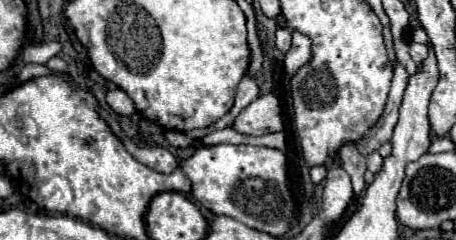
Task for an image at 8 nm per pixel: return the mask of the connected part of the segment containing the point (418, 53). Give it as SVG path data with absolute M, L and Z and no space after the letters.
M411 43L411 57L417 63L417 67L421 67L421 63L425 61L425 57L429 55L429 47L427 45L419 45L419 43Z

